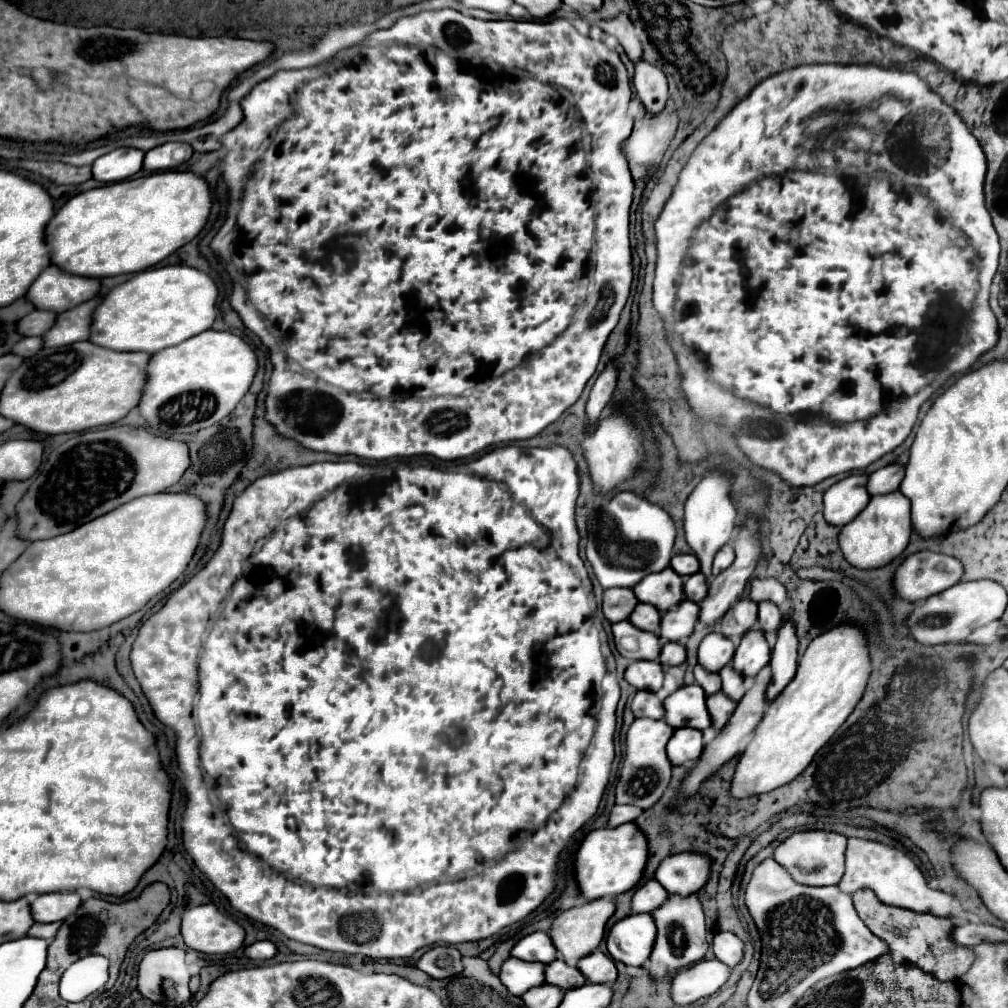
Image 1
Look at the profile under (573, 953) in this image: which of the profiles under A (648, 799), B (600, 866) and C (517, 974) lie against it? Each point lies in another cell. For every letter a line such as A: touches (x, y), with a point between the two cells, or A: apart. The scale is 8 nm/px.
A: apart
B: touches (601, 897)
C: apart

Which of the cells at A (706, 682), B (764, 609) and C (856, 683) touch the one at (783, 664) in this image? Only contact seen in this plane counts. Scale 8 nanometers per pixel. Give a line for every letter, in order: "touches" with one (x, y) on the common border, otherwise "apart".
A: apart
B: touches (780, 625)
C: touches (788, 683)

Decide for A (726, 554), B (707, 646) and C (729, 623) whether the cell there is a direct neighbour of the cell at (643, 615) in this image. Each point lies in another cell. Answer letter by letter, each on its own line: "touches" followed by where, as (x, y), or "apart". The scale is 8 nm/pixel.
A: apart
B: apart
C: apart

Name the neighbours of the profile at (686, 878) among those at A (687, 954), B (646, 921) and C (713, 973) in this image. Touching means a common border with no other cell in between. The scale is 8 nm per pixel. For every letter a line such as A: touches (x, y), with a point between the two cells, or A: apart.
A: touches (681, 894)
B: apart
C: apart

